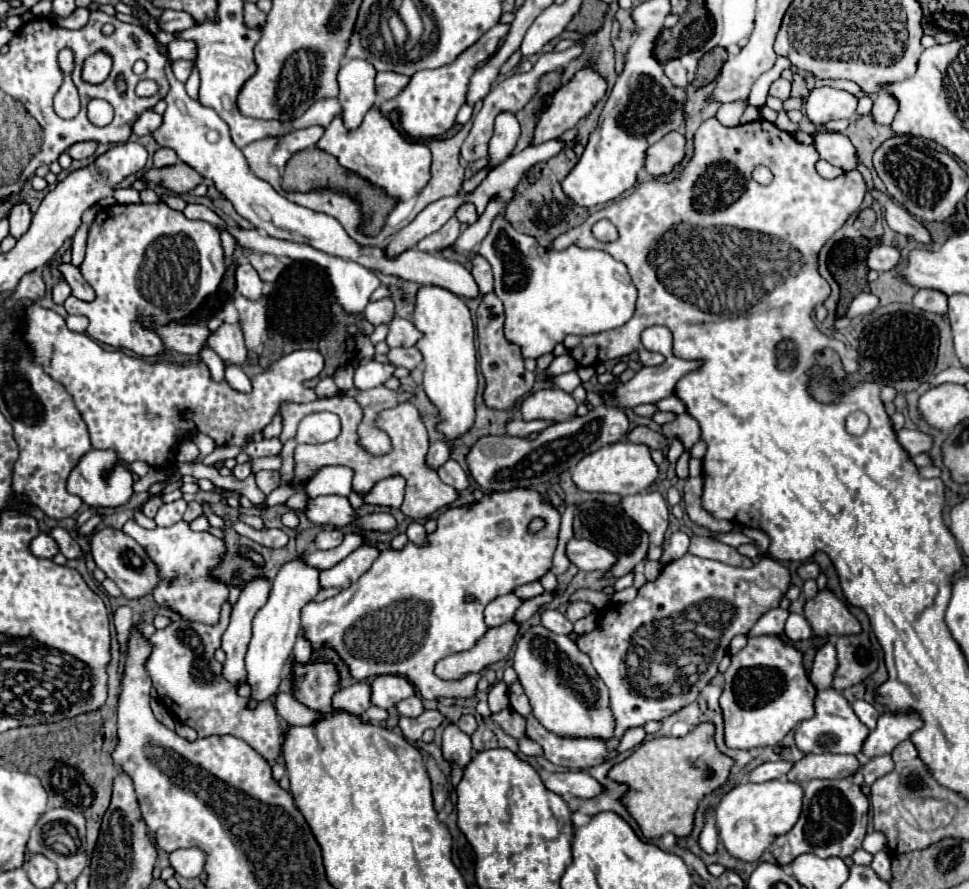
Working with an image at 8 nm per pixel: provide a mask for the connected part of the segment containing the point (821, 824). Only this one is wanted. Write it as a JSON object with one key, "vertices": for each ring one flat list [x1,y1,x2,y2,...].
{"vertices":[[809,780,805,786,803,812,797,824,773,842,773,856,781,866,793,864,801,854,813,852,819,858,847,858,861,848,867,834,869,802,857,784,851,780]]}

